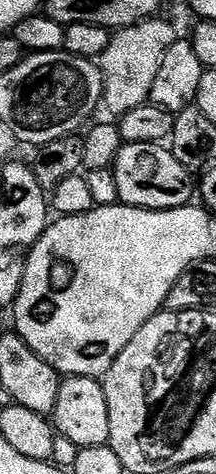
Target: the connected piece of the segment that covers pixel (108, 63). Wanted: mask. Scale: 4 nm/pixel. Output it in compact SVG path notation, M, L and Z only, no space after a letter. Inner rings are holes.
M156 16L150 18L148 22L137 24L133 28L125 28L112 33L109 48L105 48L101 59L101 69L103 71L103 100L102 105L107 106L107 110L111 116L121 116L125 112L133 112L133 108L148 105L151 89L153 88L153 80L157 76L157 72L161 68L161 59L164 58L165 52L169 52L169 48L177 40L175 30L167 22L162 22L162 17Z

